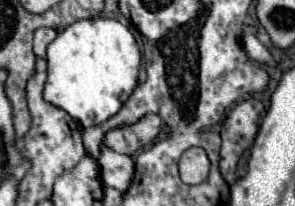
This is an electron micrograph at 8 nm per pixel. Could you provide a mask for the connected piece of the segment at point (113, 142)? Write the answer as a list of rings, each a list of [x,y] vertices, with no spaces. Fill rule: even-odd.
[[[146,115],[134,125],[126,125],[106,133],[106,147],[116,153],[136,157],[144,147],[148,147],[160,133],[162,119],[158,115]]]

